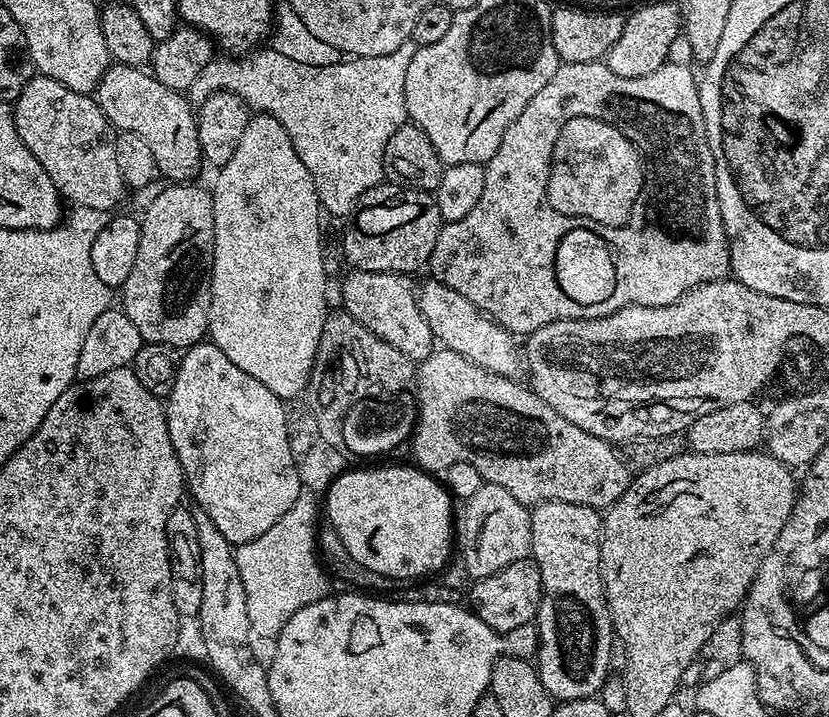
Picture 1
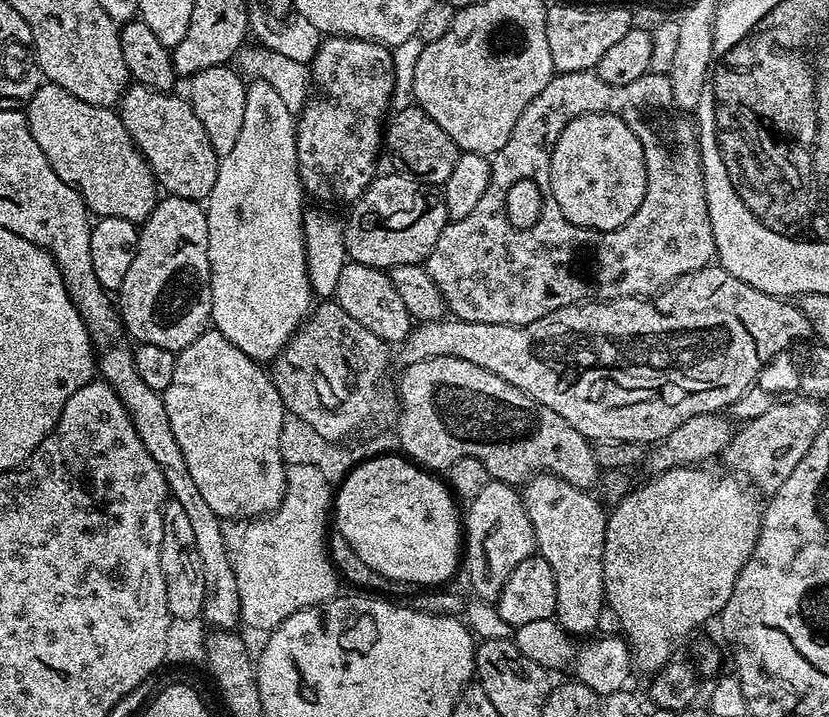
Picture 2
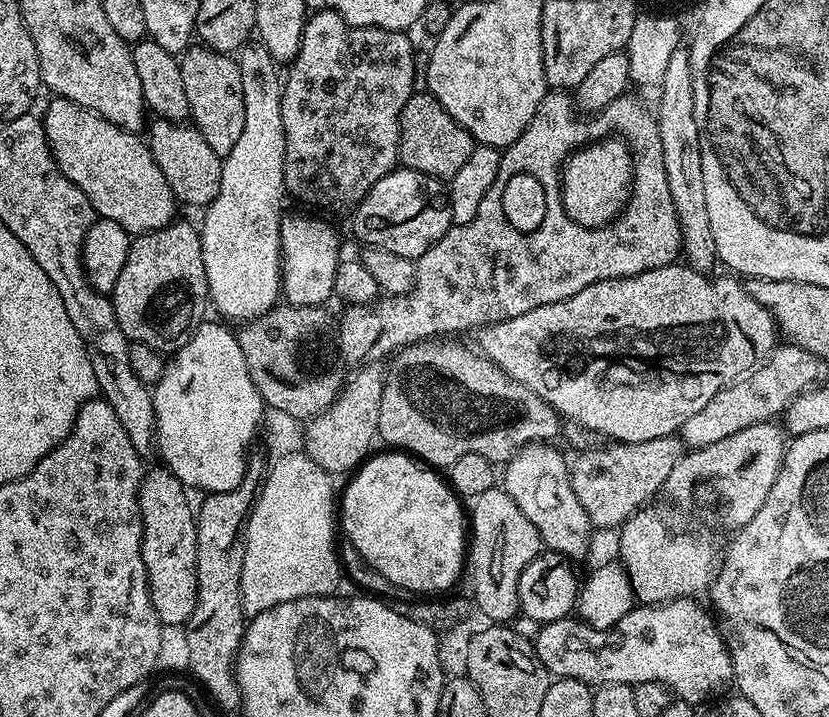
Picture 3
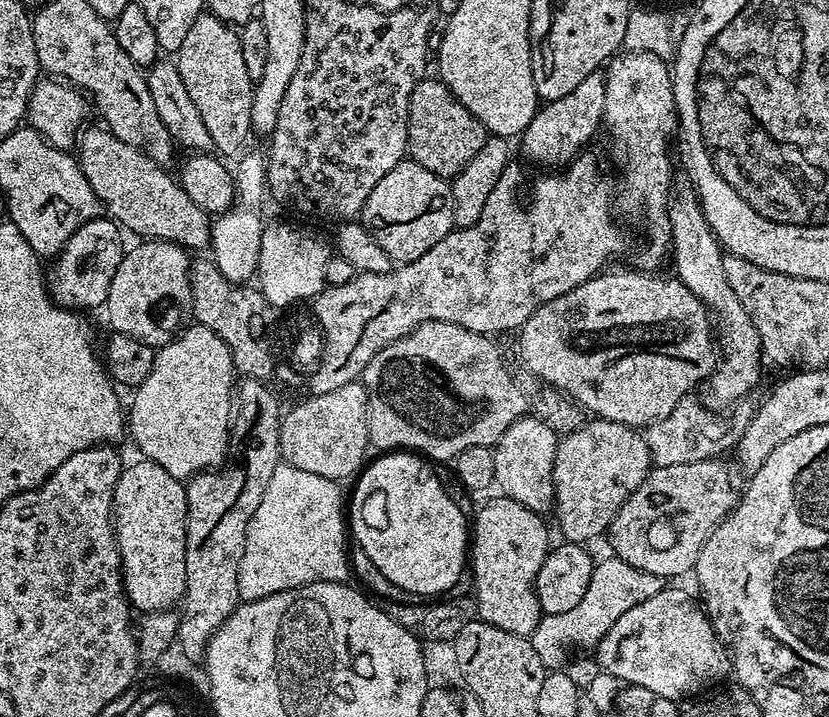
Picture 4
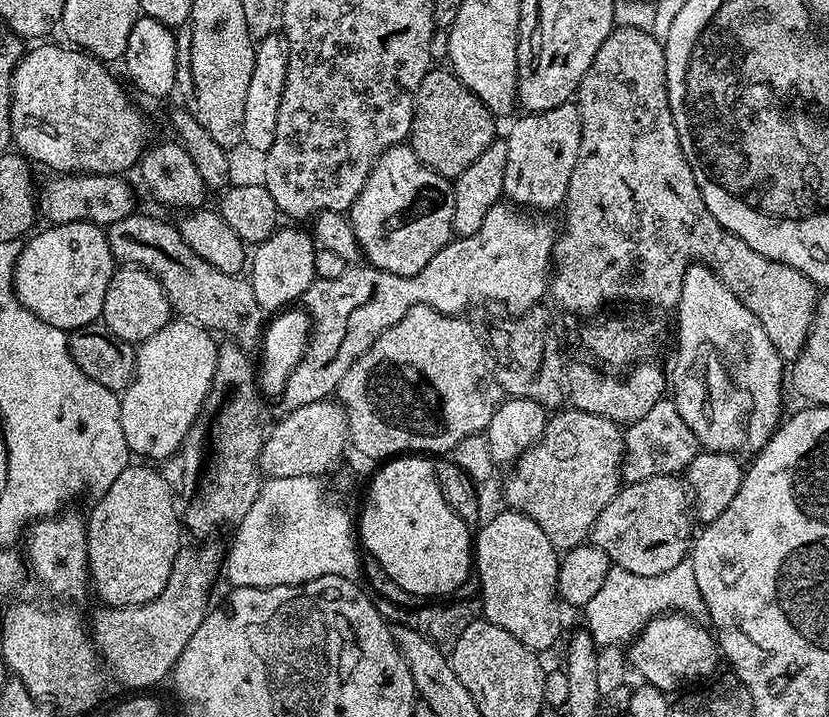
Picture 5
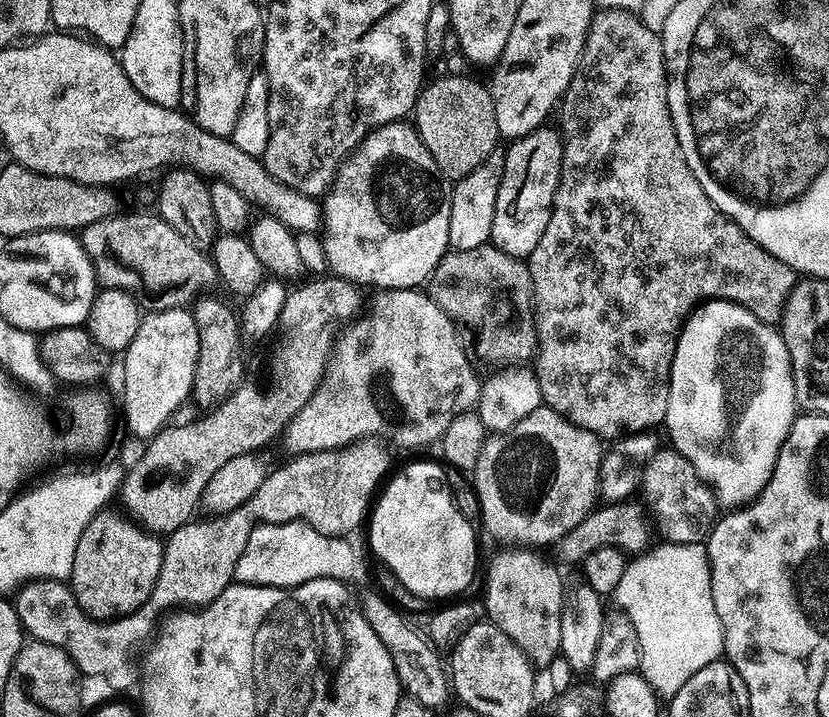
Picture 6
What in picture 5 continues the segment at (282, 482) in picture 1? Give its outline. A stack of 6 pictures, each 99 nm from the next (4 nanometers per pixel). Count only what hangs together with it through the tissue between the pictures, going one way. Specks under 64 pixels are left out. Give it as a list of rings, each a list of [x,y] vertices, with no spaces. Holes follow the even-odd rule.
[[[173,318],[168,321],[158,334],[146,338],[143,344],[136,348],[136,373],[130,386],[120,396],[120,413],[122,414],[122,434],[126,434],[129,453],[138,455],[148,462],[164,460],[181,451],[183,442],[188,437],[196,417],[200,415],[204,400],[214,378],[214,362],[218,347],[213,333],[207,328],[198,326],[189,320]]]

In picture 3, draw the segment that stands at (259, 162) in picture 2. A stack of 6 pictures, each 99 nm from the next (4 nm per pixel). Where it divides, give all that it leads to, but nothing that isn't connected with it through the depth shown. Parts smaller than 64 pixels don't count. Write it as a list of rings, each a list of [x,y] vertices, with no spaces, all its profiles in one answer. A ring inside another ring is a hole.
[[[243,44],[235,62],[242,74],[246,123],[234,150],[223,157],[221,189],[203,213],[204,224],[199,225],[199,230],[211,307],[217,308],[225,316],[221,316],[225,321],[247,322],[275,308],[282,296],[280,217],[286,208],[286,134],[282,126],[284,85],[281,65],[264,44]]]

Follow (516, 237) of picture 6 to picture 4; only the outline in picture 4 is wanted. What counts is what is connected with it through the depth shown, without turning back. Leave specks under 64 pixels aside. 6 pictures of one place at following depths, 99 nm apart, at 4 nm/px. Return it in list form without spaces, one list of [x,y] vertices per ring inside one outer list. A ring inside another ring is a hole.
[[[597,70],[590,73],[570,94],[557,100],[547,101],[543,106],[537,107],[530,126],[519,137],[518,143],[524,151],[523,159],[529,165],[541,164],[541,169],[556,170],[581,155],[583,144],[588,144],[595,134],[596,128],[601,127],[604,120],[604,107],[606,106],[606,82],[604,72]]]

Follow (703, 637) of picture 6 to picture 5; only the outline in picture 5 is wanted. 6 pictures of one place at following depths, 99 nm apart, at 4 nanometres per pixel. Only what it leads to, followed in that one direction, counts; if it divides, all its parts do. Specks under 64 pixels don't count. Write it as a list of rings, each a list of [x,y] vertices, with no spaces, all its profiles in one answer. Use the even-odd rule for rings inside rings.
[[[691,559],[682,561],[674,570],[666,570],[666,574],[643,576],[630,574],[630,570],[622,570],[613,566],[606,574],[606,582],[602,582],[598,594],[583,605],[582,612],[592,616],[586,624],[593,640],[597,642],[620,642],[623,636],[631,637],[641,632],[653,616],[661,615],[669,610],[685,614],[696,614],[704,608],[704,600],[700,597],[698,586],[694,582],[694,566]],[[604,616],[604,620],[602,617]],[[629,616],[632,621],[624,620]]]

